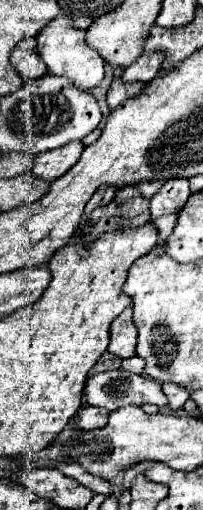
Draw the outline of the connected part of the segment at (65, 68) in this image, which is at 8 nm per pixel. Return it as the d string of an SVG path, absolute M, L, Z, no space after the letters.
M54 18L48 22L38 34L38 54L42 62L48 66L48 74L64 76L76 84L76 88L84 88L84 92L96 88L104 78L104 60L102 56L88 48L84 42L84 30L76 30L70 18Z

